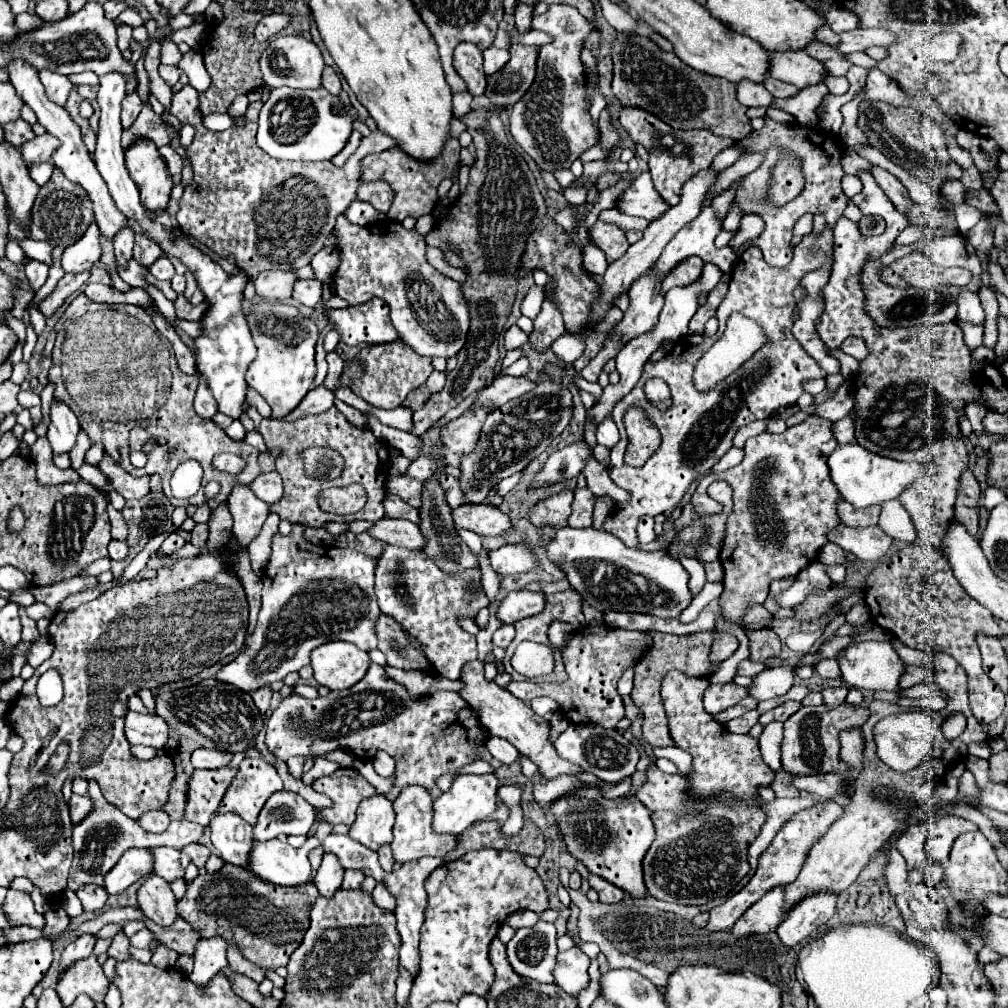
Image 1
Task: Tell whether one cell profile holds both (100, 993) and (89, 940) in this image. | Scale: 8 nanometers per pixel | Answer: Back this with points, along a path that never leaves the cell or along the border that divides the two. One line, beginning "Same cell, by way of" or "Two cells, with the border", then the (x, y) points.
Two cells, with the border (60, 976), (62, 976), (67, 970), (71, 970), (71, 968), (75, 966), (77, 962), (87, 959), (88, 957), (90, 957), (90, 955), (93, 954)

